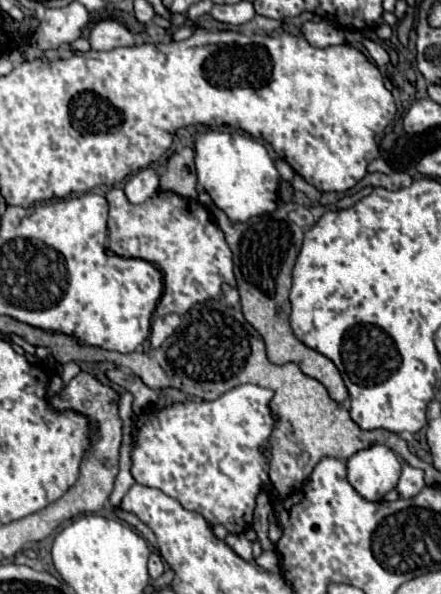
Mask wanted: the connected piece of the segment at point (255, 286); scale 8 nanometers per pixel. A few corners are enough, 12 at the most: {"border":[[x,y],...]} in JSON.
{"border":[[211,202],[233,252],[245,320],[273,364],[295,362],[349,398],[335,364],[289,326],[291,270],[303,228],[285,206],[231,224]]}

